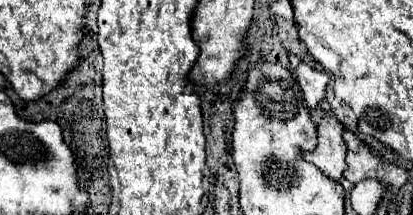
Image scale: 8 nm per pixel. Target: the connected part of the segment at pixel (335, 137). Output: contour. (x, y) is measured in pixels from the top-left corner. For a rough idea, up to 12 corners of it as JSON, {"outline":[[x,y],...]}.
{"outline":[[333,115],[317,123],[317,147],[303,159],[329,179],[347,167],[343,125]]}

